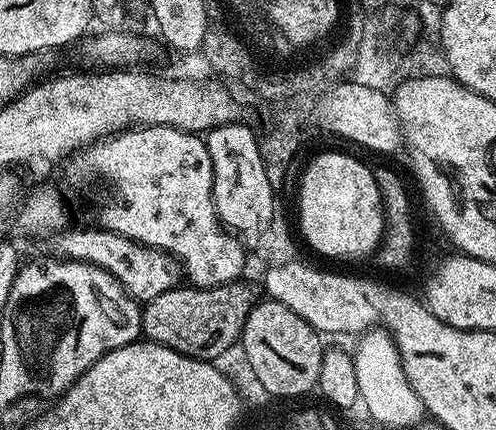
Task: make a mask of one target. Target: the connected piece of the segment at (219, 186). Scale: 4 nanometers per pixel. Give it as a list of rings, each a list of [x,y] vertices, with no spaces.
[[[245,123],[215,125],[208,130],[209,134],[204,134],[203,140],[211,155],[213,205],[217,209],[217,218],[228,232],[238,238],[256,238],[268,230],[275,206],[275,190],[264,171],[257,134]]]

